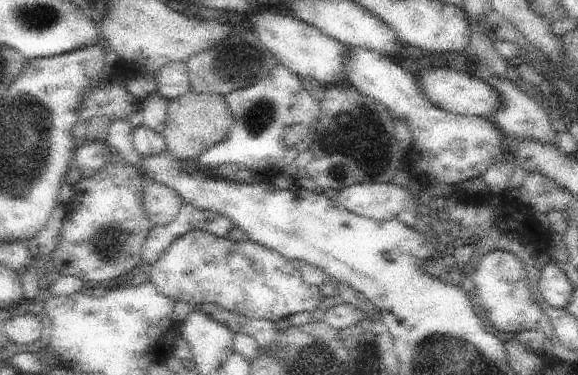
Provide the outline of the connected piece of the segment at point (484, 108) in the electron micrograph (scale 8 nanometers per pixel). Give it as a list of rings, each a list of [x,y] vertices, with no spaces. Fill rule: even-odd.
[[[433,67],[416,78],[421,83],[425,97],[434,103],[434,106],[450,111],[452,114],[491,118],[493,112],[499,107],[498,93],[483,80],[466,71],[457,71],[449,67]]]

